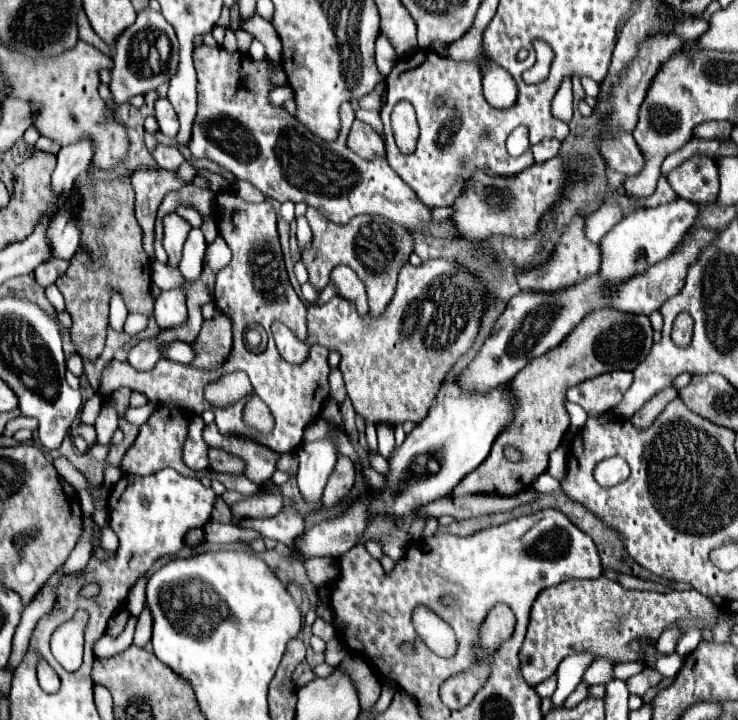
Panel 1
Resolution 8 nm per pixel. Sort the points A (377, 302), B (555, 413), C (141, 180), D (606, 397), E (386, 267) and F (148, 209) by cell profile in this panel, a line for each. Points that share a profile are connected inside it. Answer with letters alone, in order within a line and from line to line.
A E
B
C F
D

